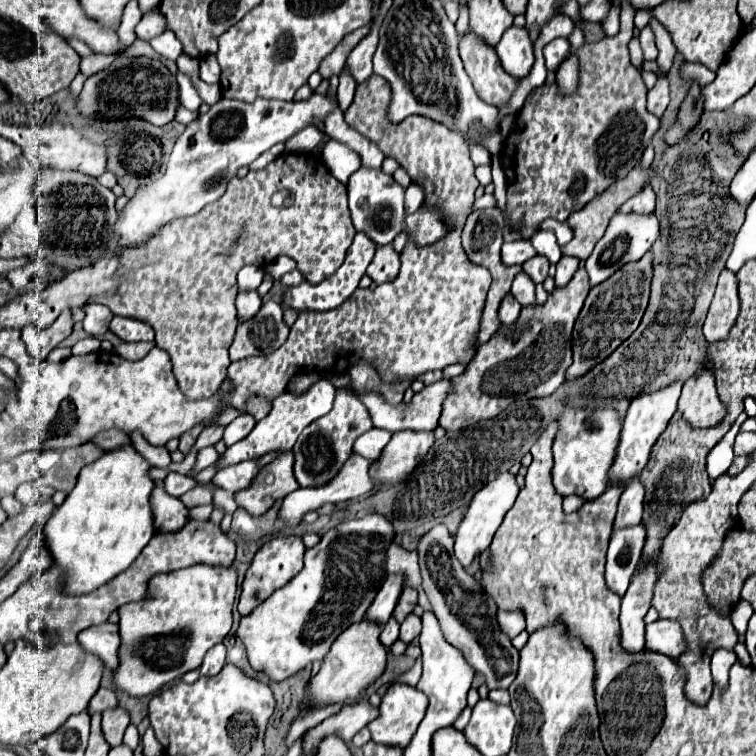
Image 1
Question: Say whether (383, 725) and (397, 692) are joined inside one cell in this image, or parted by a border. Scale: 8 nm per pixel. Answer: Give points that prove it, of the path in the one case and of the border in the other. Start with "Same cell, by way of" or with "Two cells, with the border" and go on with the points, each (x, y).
Same cell, by way of (393, 716)

